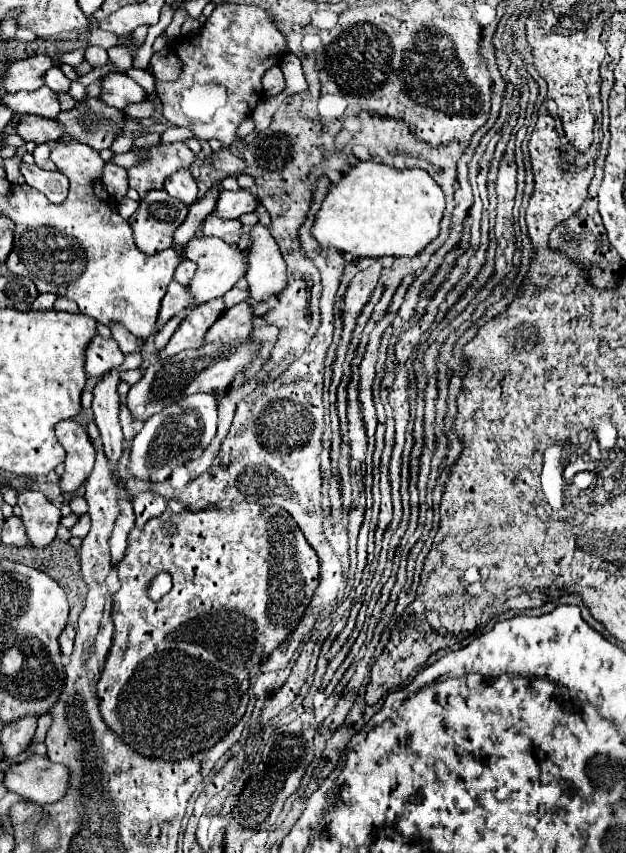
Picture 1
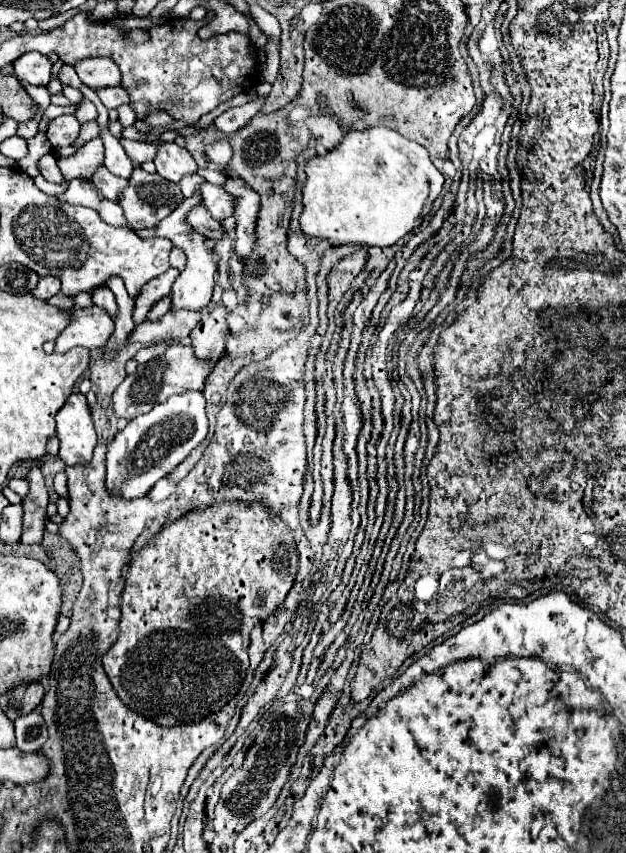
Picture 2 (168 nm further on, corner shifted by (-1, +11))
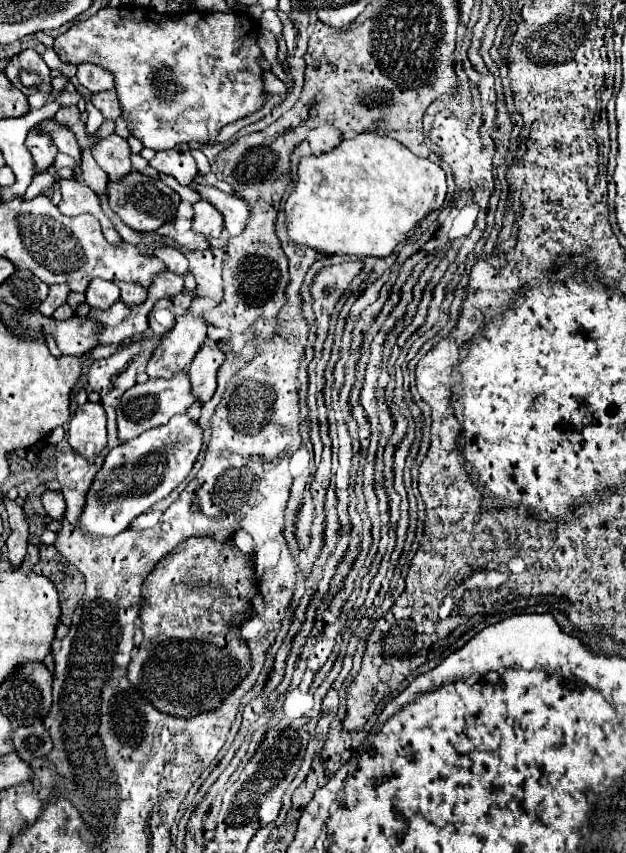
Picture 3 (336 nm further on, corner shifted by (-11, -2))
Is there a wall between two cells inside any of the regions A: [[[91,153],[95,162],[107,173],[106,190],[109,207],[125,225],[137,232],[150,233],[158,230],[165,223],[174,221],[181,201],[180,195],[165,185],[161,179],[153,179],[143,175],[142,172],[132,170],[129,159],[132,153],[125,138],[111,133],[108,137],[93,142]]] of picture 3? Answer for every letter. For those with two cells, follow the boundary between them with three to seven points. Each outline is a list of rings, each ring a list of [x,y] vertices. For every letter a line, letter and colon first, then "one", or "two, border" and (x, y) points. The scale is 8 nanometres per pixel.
A: two, border (131, 170), (126, 172), (117, 181), (108, 180)

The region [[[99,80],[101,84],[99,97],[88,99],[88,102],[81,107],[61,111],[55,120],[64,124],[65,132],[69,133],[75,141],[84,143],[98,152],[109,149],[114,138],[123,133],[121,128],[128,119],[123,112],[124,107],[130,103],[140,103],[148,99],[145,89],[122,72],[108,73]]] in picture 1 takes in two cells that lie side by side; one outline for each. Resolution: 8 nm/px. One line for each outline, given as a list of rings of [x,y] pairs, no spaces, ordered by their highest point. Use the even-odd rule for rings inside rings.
[[[111,72],[100,79],[100,101],[109,107],[123,110],[130,103],[140,103],[147,100],[147,94],[136,81],[122,72]]]
[[[90,98],[81,107],[75,107],[70,111],[61,111],[55,121],[64,124],[65,132],[69,133],[75,141],[84,143],[84,145],[88,145],[99,152],[103,149],[109,149],[114,142],[114,138],[123,133],[121,128],[127,119],[123,110],[109,107],[100,99]]]

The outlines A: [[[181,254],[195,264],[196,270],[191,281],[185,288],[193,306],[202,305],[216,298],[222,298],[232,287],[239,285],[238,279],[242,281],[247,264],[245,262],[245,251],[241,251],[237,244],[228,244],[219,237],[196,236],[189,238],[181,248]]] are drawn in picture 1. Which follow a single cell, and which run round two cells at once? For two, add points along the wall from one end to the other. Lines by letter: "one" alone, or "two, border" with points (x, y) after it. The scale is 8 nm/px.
A: one

